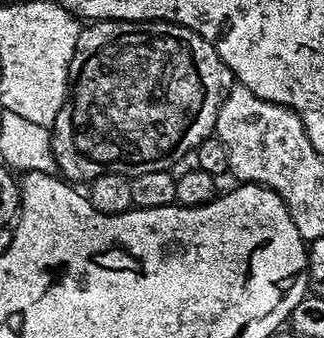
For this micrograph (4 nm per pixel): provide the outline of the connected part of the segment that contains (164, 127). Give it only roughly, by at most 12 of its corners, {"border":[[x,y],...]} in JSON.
{"border":[[96,20],[50,134],[67,181],[170,170],[236,81],[199,32]]}

